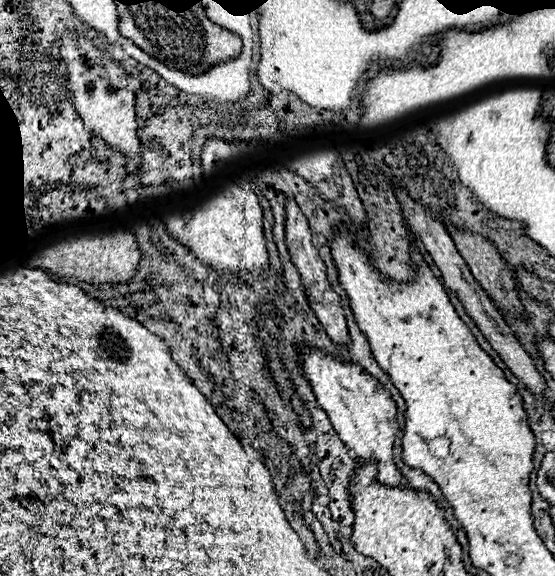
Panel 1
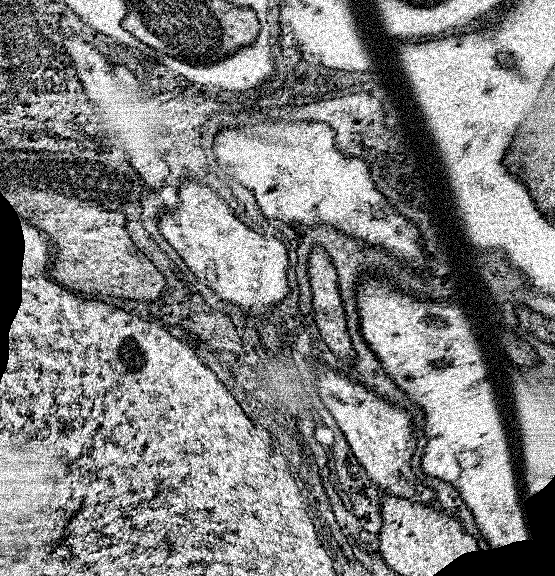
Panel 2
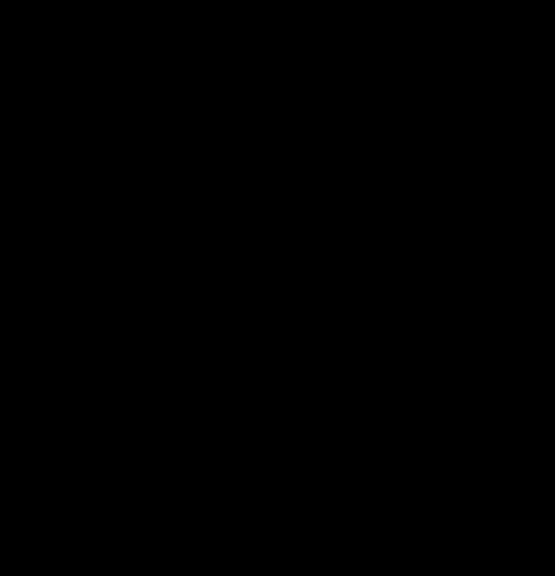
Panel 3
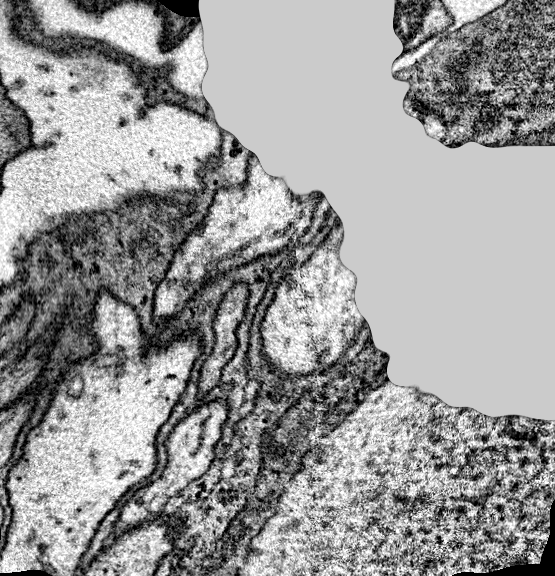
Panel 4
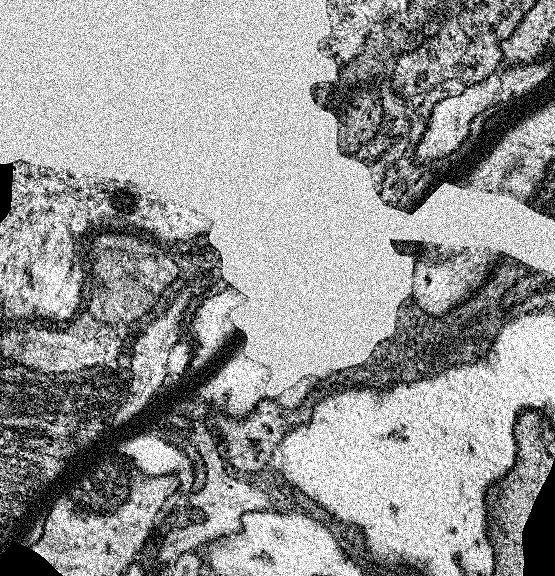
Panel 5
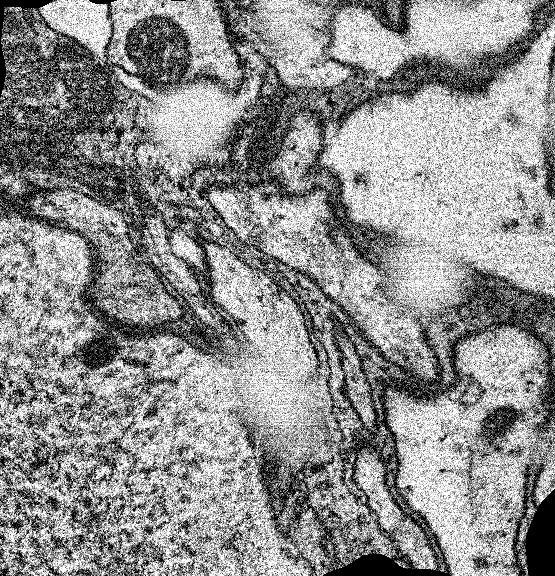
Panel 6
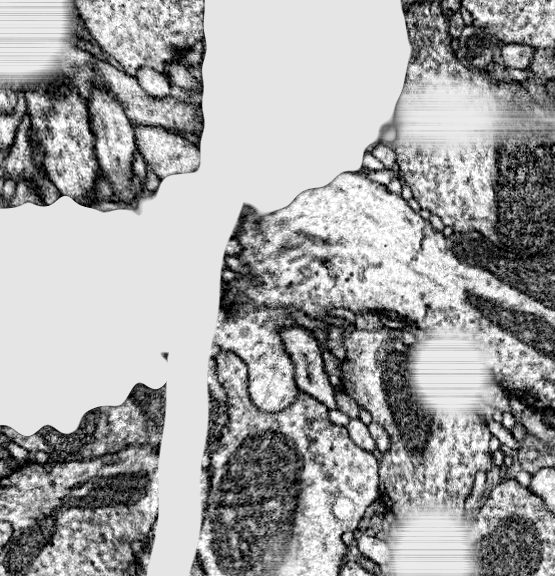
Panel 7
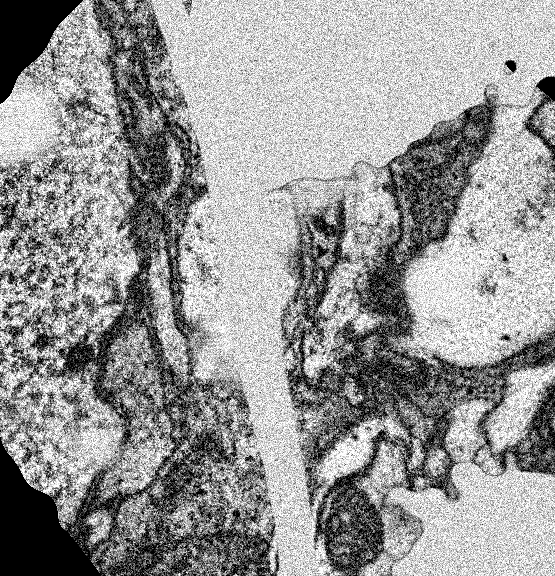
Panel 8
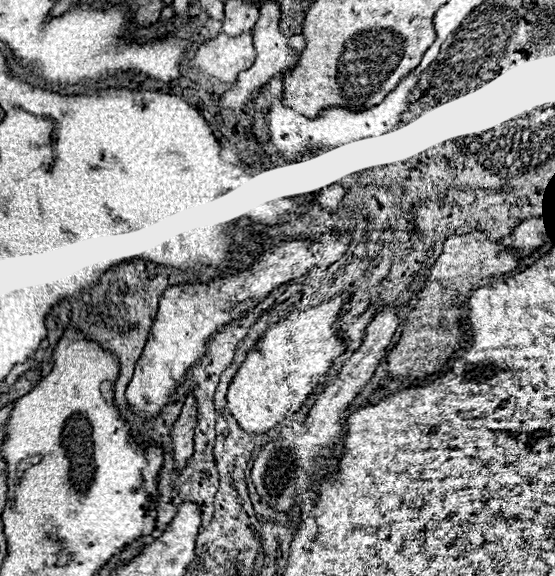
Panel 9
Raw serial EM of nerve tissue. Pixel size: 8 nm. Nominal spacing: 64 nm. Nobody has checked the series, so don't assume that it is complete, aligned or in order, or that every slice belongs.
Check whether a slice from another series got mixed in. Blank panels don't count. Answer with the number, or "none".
7

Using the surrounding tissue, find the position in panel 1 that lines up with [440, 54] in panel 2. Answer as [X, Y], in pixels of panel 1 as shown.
[496, 50]

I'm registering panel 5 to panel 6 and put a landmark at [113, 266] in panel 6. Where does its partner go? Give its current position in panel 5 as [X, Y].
[112, 294]

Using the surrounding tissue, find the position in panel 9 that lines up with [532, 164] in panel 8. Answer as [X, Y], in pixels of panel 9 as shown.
[11, 213]

